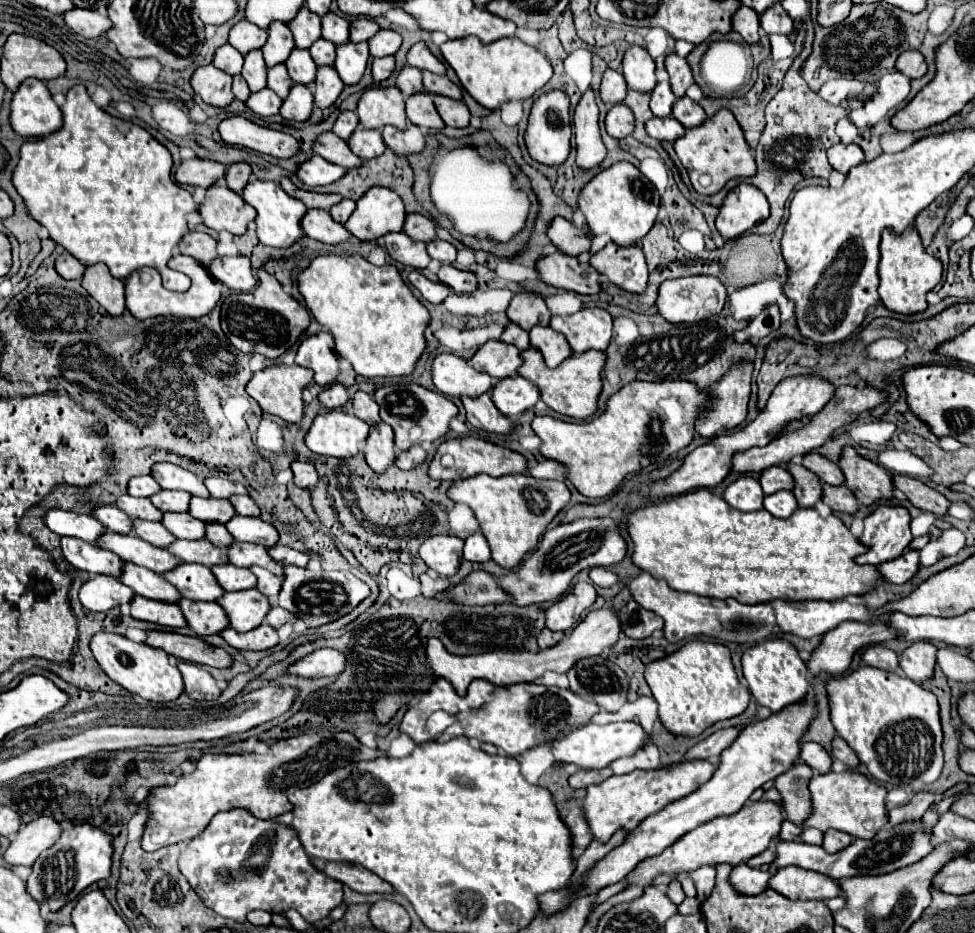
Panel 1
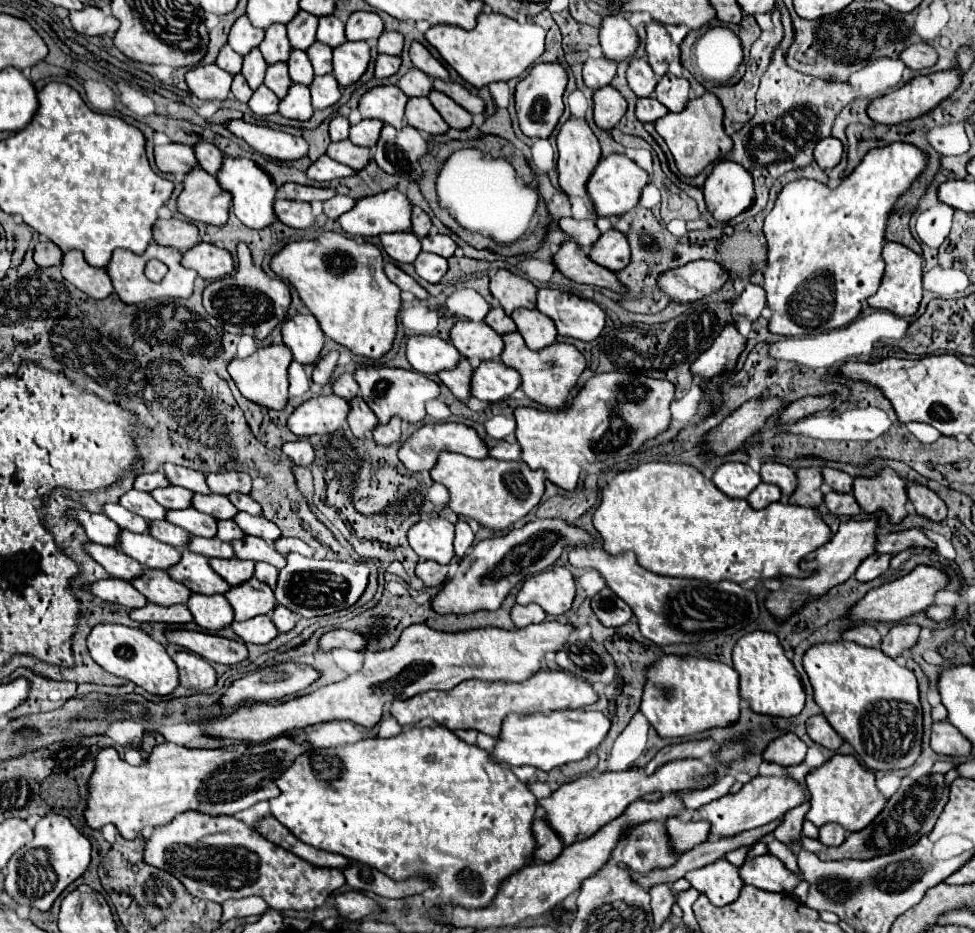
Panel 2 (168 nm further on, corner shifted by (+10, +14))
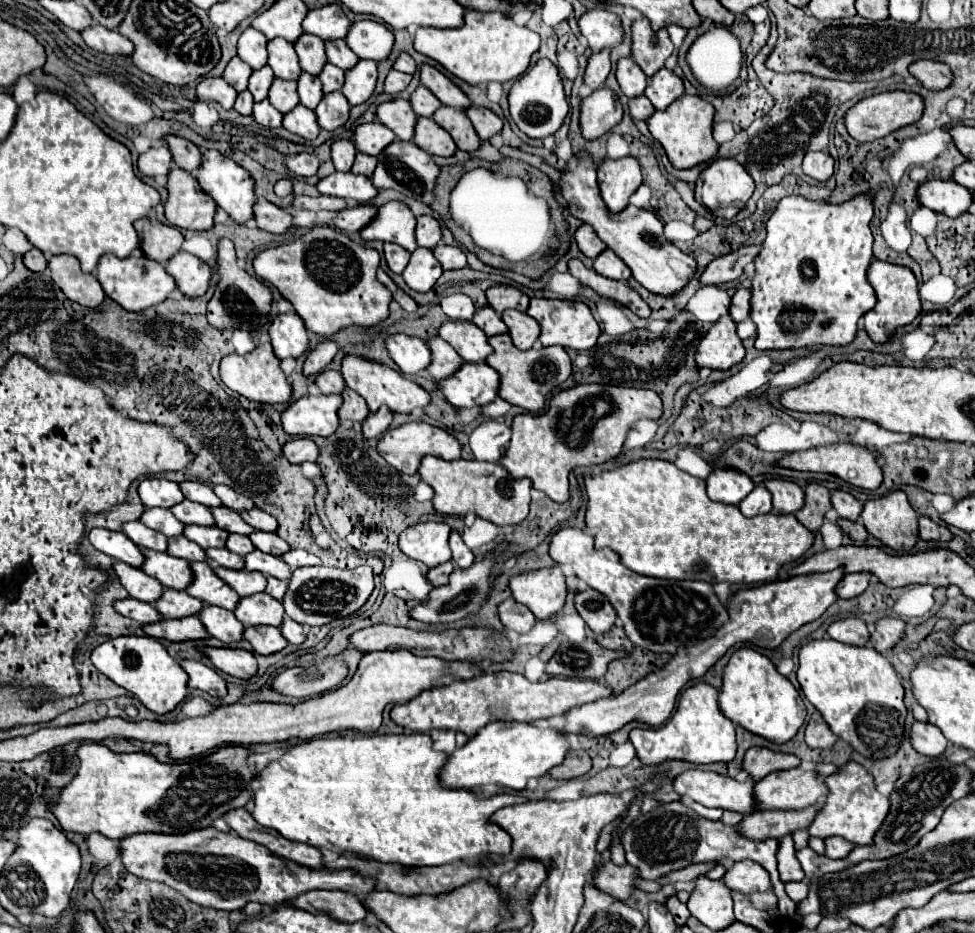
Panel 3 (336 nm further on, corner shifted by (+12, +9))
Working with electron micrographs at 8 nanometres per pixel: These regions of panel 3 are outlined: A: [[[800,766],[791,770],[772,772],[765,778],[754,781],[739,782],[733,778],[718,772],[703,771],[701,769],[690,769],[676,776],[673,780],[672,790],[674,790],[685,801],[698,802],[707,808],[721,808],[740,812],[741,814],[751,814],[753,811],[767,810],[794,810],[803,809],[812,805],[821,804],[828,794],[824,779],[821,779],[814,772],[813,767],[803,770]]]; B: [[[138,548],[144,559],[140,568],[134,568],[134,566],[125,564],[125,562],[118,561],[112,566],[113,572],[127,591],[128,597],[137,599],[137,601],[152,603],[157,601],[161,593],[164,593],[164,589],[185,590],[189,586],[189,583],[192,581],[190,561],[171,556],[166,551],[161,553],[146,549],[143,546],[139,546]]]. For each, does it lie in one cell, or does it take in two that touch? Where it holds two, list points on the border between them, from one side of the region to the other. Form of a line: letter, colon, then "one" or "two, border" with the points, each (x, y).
A: two, border (754, 783), (752, 792), (754, 810)
B: two, border (139, 568), (154, 577), (164, 588)

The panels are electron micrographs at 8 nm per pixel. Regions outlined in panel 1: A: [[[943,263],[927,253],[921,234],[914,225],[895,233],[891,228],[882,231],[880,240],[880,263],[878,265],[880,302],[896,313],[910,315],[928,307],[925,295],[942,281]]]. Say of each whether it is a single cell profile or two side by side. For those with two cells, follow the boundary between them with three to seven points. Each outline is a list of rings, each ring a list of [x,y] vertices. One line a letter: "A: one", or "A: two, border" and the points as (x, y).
A: one

